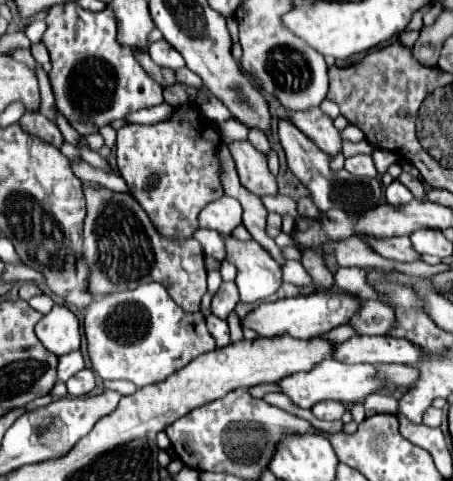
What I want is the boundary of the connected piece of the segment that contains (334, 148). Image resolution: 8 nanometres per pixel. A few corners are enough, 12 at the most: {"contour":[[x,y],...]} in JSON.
{"contour":[[319,107],[289,119],[331,159],[341,135]]}

